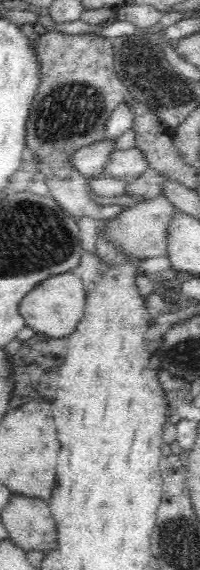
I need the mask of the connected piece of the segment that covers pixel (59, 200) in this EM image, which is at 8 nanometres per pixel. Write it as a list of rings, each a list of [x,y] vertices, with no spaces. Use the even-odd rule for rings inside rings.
[[[47,31],[35,46],[38,69],[36,92],[25,124],[25,143],[43,162],[38,165],[49,188],[48,195],[74,220],[93,218],[104,222],[122,209],[91,200],[87,177],[74,170],[70,156],[77,148],[104,139],[104,125],[110,113],[128,97],[124,83],[116,76],[111,39],[97,34],[62,34]]]

